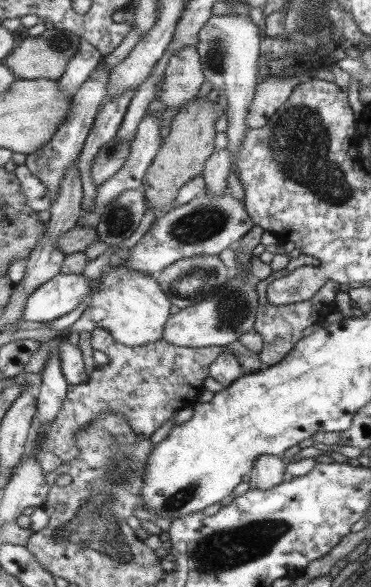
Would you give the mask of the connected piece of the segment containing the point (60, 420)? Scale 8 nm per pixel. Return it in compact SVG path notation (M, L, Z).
M97 328L91 333L93 348L104 352L110 362L101 366L96 364L89 376L89 383L69 385L68 395L62 402L62 411L48 428L44 449L60 457L64 463L80 455L75 443L78 430L90 426L90 422L102 412L112 410L114 414L124 414L136 434L145 439L150 438L154 431L171 419L176 409L184 408L186 399L178 393L178 379L188 375L188 397L192 395L192 389L202 393L202 383L210 375L209 368L223 353L222 347L178 347L163 340L143 347L126 347L124 343L117 343L108 331Z

